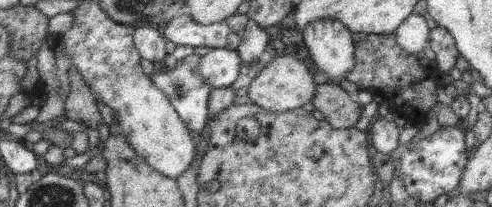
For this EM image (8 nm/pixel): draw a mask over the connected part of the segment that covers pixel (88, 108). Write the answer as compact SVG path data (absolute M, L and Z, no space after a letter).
M70 66L68 70L68 83L70 83L70 94L65 100L66 117L69 120L84 122L89 128L87 131L98 129L101 125L101 116L95 97L74 66Z

